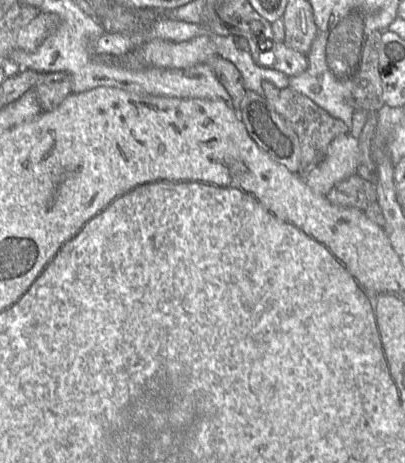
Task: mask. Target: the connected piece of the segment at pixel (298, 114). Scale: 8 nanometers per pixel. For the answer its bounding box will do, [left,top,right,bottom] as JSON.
[262,81,349,176]

